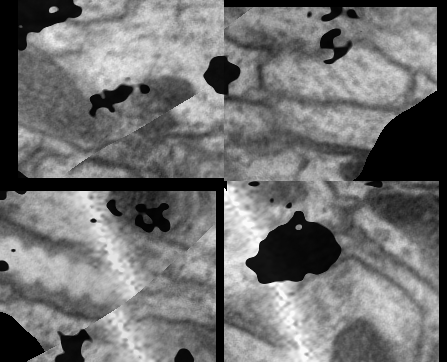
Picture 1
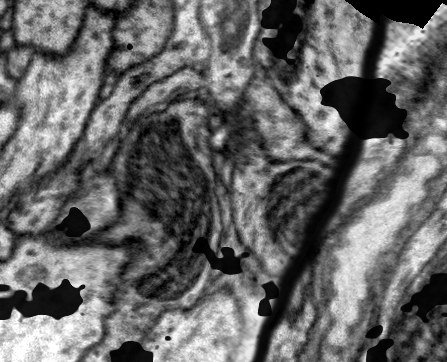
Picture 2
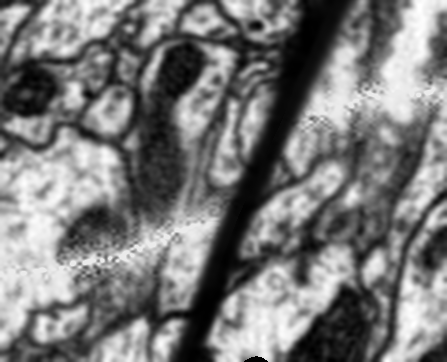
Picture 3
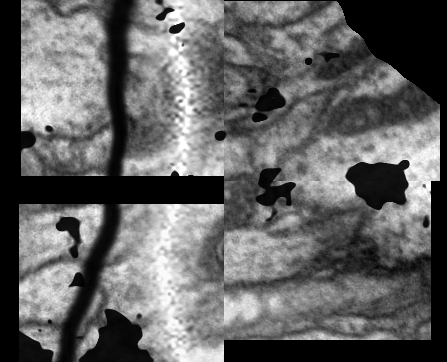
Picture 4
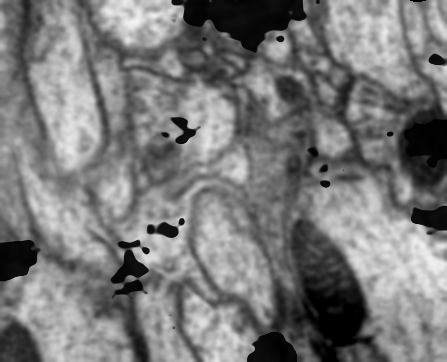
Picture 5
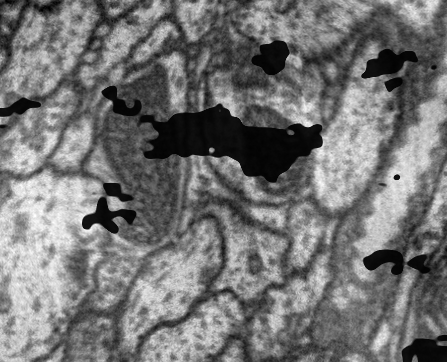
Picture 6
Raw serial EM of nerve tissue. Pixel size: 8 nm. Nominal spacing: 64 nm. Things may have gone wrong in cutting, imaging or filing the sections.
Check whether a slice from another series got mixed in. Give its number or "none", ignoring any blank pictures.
none

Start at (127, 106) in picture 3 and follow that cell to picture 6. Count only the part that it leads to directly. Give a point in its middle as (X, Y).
(78, 140)

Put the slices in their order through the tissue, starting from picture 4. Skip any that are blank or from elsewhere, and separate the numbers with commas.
4, 2, 6, 1, 3, 5

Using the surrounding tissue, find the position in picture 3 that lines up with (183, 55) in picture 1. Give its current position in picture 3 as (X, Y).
(38, 234)

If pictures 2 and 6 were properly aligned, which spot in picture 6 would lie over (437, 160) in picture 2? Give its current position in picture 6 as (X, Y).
(424, 152)

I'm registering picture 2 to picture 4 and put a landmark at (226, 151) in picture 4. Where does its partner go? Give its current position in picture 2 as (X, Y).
(248, 183)

